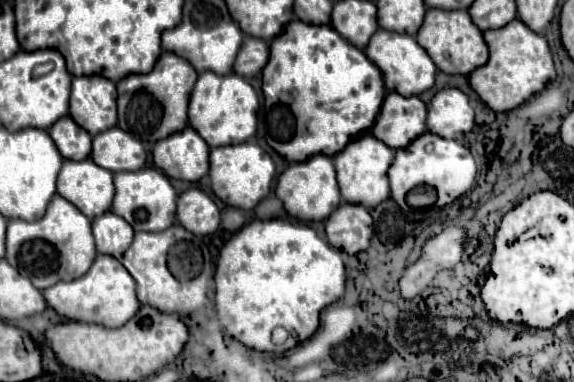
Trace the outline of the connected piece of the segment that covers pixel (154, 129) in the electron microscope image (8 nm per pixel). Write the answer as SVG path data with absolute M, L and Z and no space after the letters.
M164 51L150 73L128 75L116 83L120 111L118 127L146 145L154 145L156 141L166 139L176 131L182 131L188 125L188 101L196 77L198 73L186 59Z

